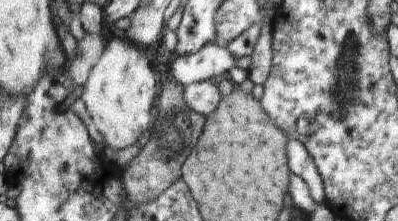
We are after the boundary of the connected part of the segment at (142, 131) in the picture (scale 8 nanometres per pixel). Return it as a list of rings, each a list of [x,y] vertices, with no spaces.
[[[115,37],[89,71],[81,98],[106,146],[115,150],[143,141],[151,131],[151,108],[157,98],[155,74],[144,50],[135,42]]]

